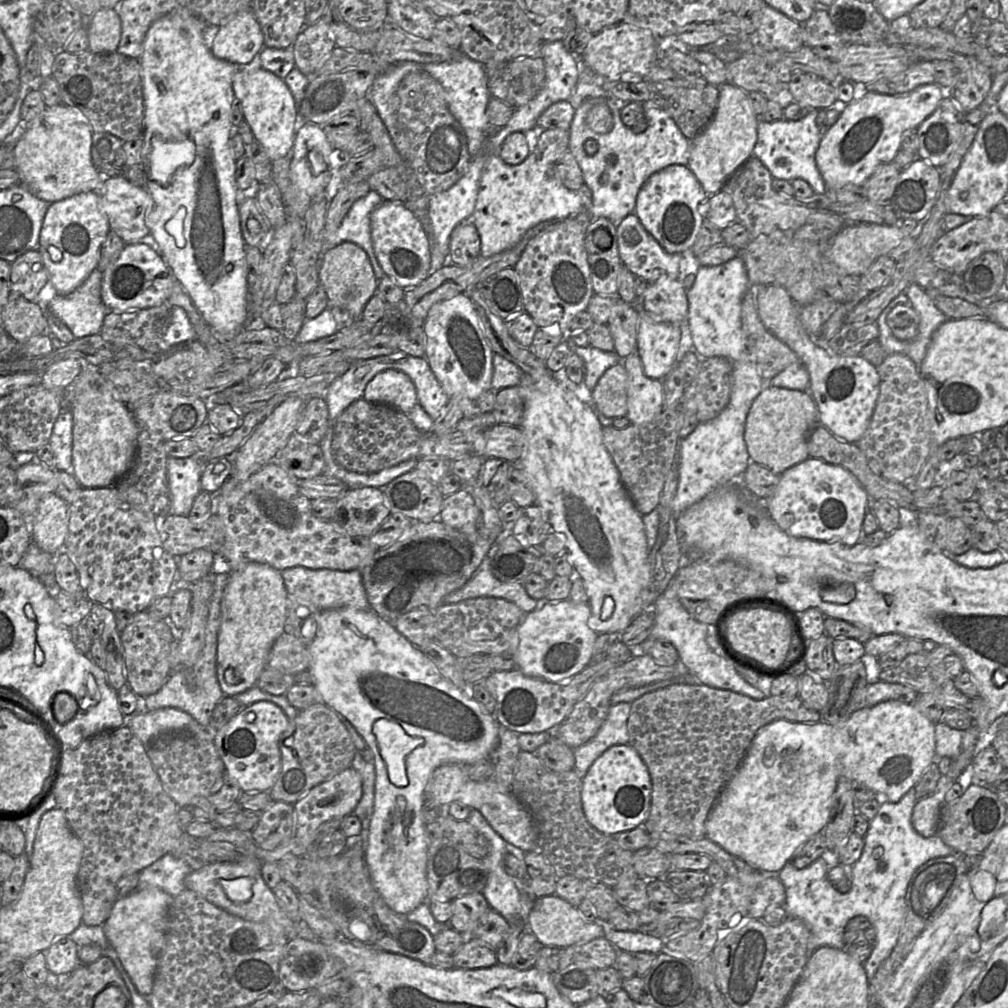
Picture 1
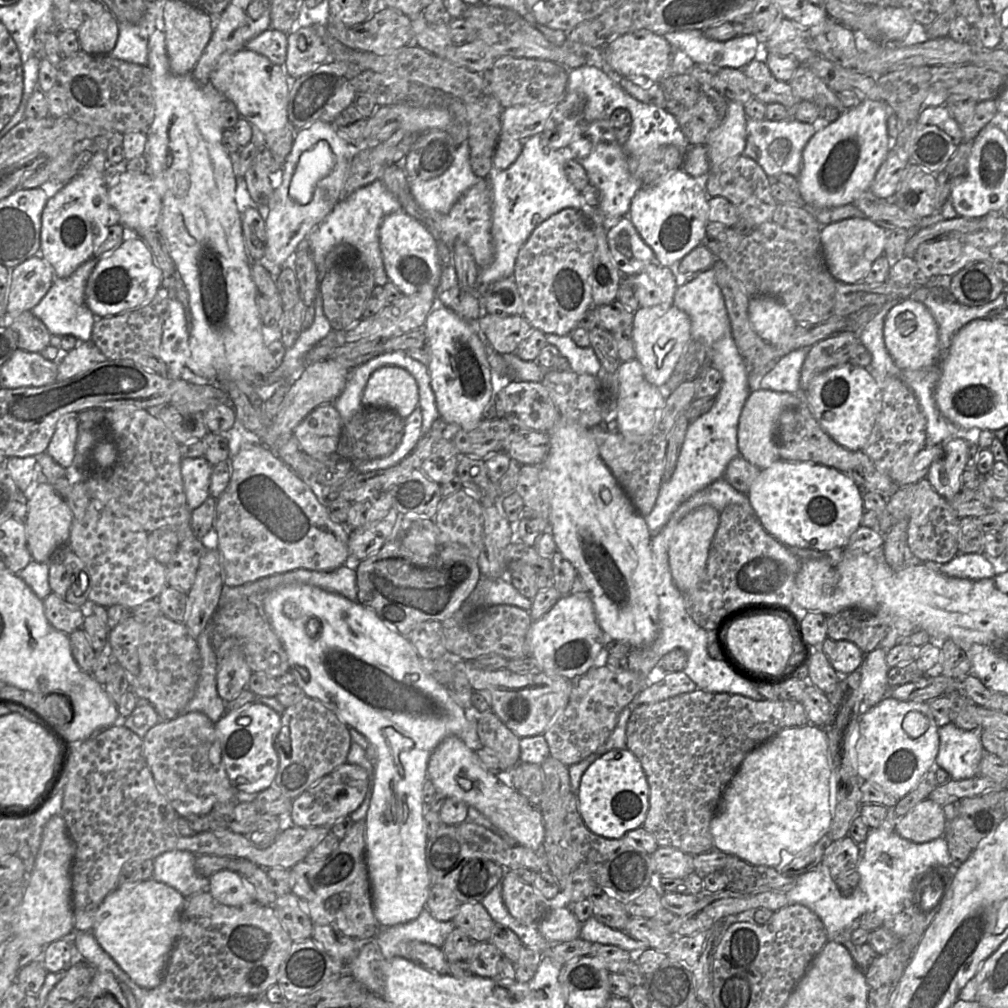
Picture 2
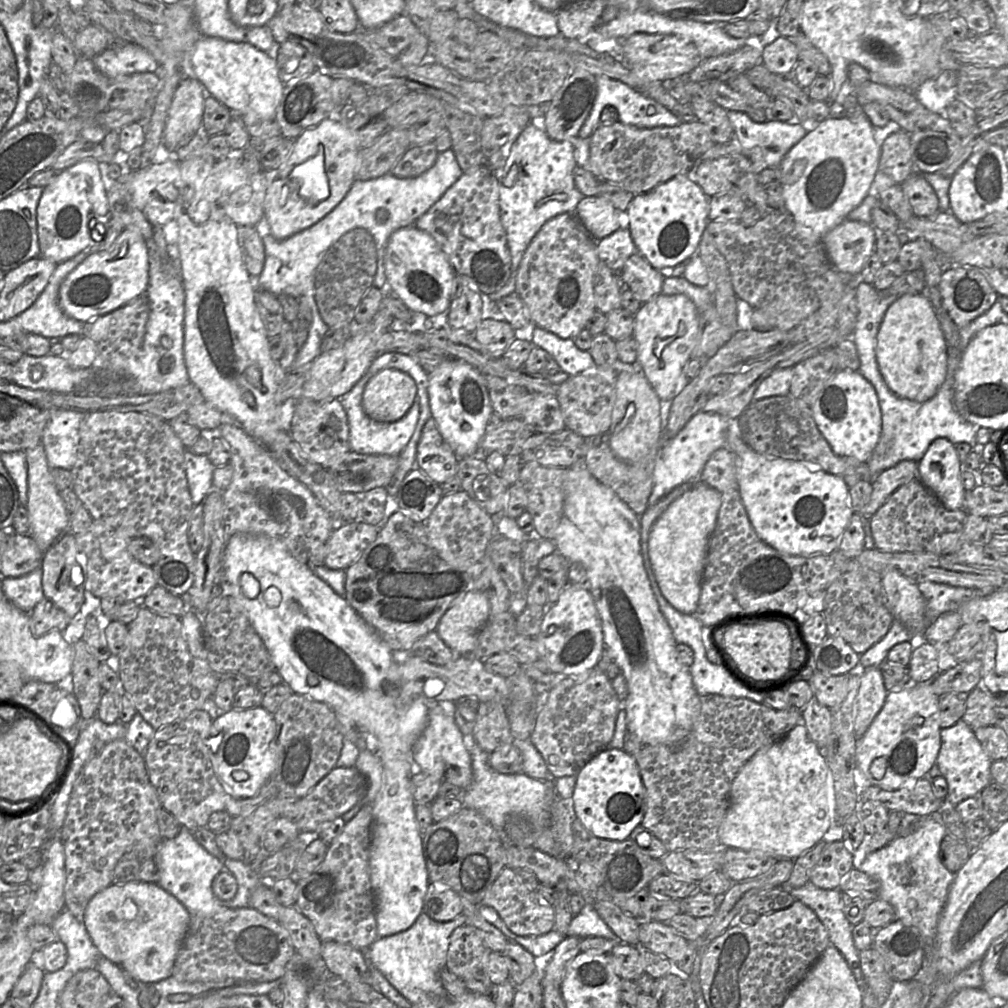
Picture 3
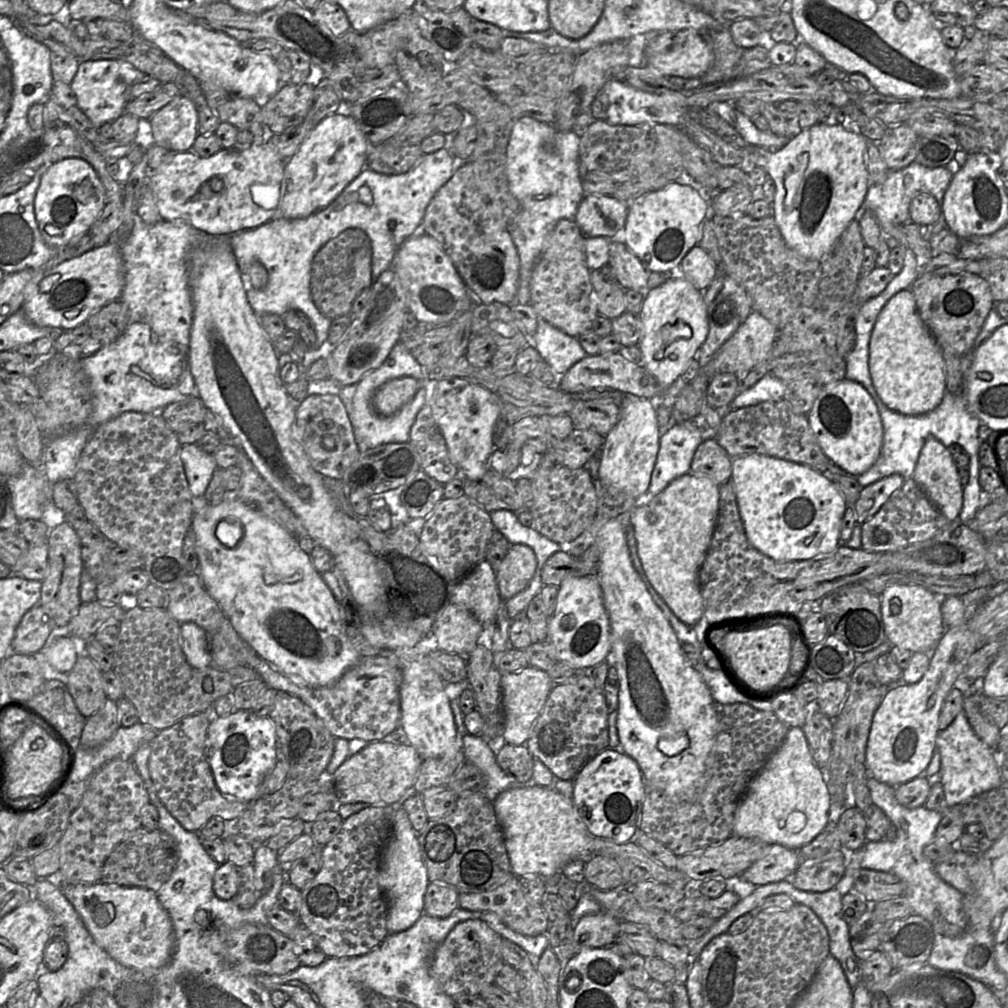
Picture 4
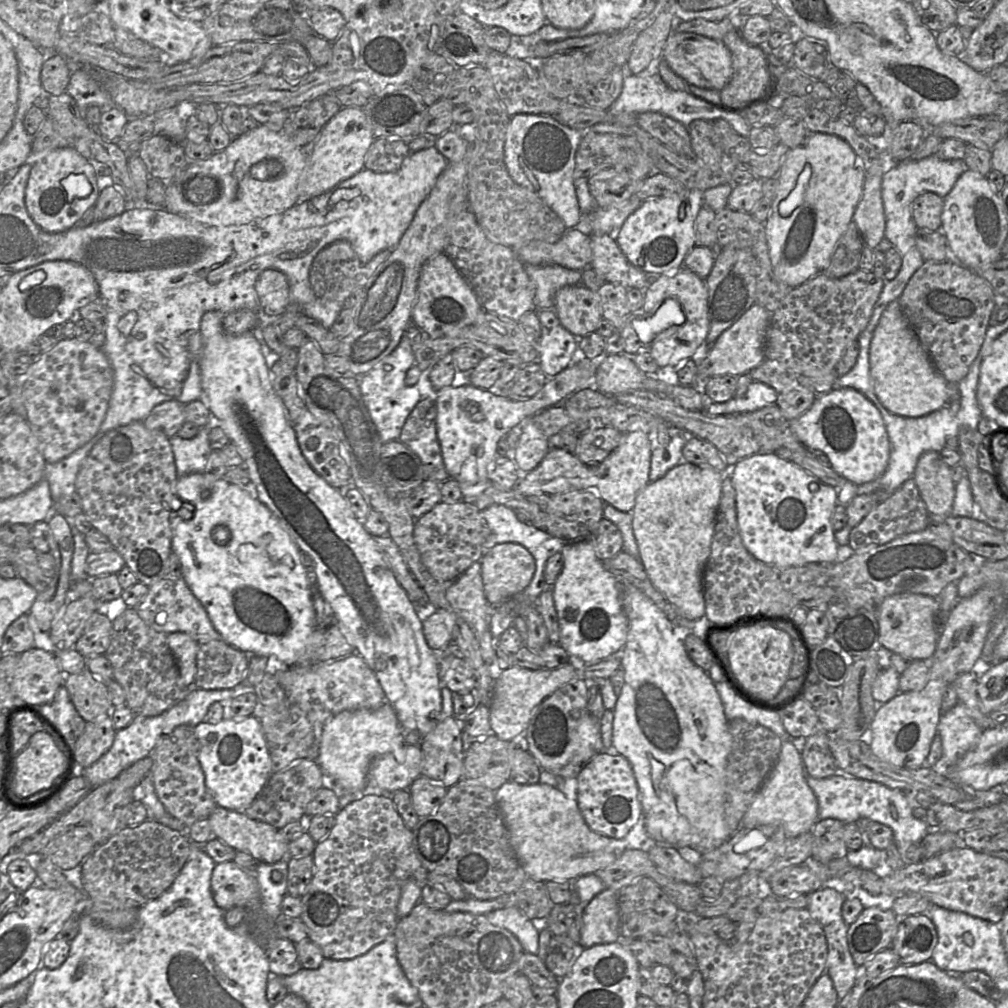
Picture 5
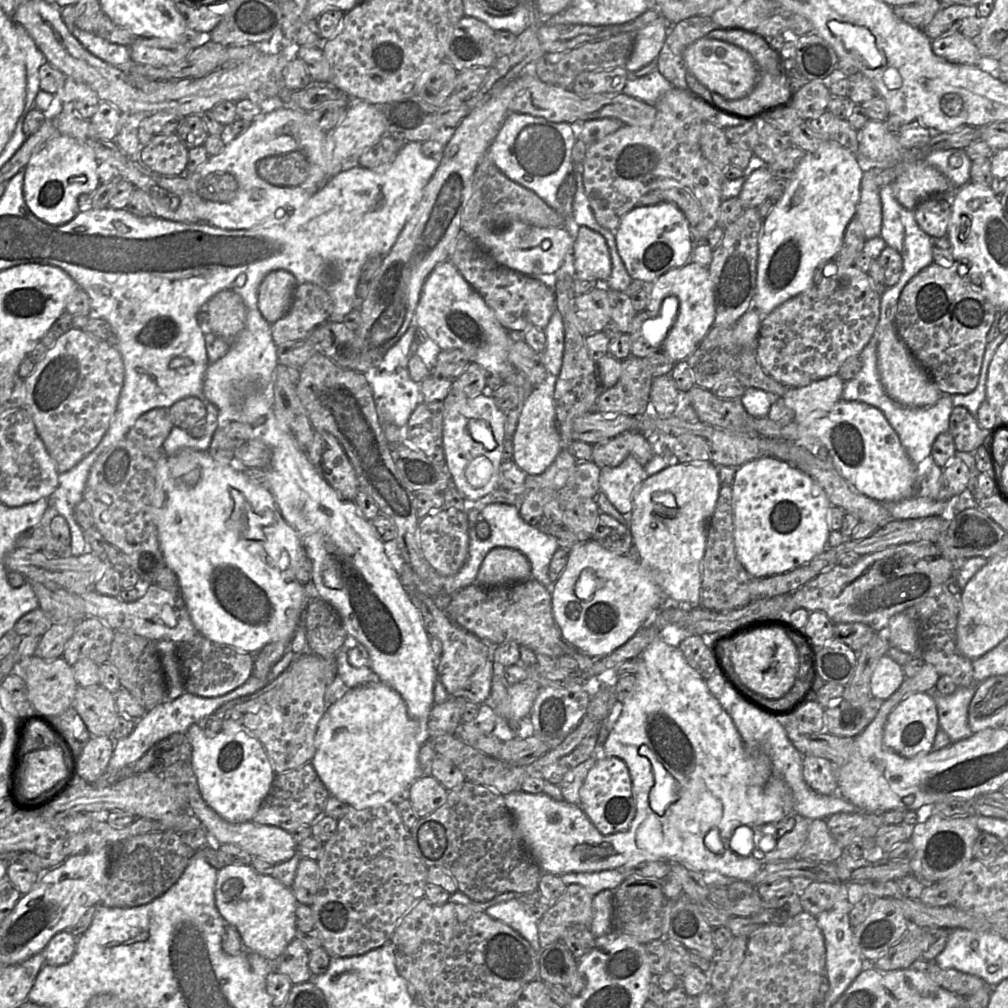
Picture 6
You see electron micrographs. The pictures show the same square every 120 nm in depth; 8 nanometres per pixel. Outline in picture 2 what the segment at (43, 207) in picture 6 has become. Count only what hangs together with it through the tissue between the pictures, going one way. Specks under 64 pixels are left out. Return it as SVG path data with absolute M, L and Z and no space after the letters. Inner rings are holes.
M106 152L93 153L89 163L70 181L48 198L42 212L40 252L52 266L54 279L70 276L94 255L108 234L111 205L105 181Z

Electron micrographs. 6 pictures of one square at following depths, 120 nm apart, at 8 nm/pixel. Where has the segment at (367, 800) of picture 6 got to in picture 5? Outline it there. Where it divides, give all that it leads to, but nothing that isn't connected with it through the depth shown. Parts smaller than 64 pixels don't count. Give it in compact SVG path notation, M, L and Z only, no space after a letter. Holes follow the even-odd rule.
M389 702L376 710L346 710L336 714L324 724L319 747L317 762L325 774L324 787L332 789L338 798L342 794L361 793L373 758L404 746L402 726Z

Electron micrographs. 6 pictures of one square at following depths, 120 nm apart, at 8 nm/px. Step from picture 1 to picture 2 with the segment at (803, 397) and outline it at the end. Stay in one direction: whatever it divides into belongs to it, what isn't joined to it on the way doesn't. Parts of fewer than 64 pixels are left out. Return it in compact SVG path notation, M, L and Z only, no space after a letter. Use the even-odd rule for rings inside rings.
M758 389L752 391L743 407L738 424L739 455L760 470L780 460L776 445L776 433L782 413L799 404L795 394Z

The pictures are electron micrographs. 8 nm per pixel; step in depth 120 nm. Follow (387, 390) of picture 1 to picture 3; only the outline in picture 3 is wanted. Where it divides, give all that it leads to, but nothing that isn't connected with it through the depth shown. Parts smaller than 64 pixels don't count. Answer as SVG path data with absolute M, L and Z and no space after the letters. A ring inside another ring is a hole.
M383 369L366 384L362 406L378 422L395 422L411 408L417 394L415 381L397 369Z

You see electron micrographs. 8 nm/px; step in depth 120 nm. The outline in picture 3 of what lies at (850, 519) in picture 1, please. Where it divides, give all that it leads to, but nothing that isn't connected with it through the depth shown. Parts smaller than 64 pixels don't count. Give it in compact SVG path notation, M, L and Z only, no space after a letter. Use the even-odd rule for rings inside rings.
M729 419L729 426L726 432L726 446L735 456L736 459L736 479L737 489L740 494L741 500L746 509L748 518L753 526L757 535L769 546L777 551L795 556L812 556L814 554L829 554L839 547L841 536L846 529L851 516L854 511L850 506L849 487L843 480L842 476L833 475L820 469L817 465L810 462L794 461L782 459L779 457L768 457L753 451L743 440L742 429L739 419Z

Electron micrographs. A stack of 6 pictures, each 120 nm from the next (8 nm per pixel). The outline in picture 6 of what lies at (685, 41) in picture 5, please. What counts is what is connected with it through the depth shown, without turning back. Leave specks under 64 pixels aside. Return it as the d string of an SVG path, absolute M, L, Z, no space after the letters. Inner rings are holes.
M703 37L689 45L683 54L688 73L692 74L711 93L721 95L725 99L740 99L754 89L758 72L753 58L738 46Z

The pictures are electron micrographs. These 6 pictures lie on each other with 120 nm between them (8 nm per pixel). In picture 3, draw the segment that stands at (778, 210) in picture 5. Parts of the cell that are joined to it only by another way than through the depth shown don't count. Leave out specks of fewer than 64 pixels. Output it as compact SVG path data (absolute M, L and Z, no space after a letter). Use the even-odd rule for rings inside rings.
M865 115L854 118L826 118L796 143L778 166L785 206L795 222L823 237L842 223L846 216L873 191L873 181L879 170L881 146L874 139L874 127Z

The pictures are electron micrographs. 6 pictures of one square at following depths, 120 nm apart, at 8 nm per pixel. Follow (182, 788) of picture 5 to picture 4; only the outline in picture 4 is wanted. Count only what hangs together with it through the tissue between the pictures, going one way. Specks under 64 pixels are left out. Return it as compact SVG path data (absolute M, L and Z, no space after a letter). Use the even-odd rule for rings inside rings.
M205 712L187 716L170 728L159 731L151 743L148 768L157 795L171 816L173 816L183 828L191 832L199 831L213 817L220 817L224 821L237 819L253 803L253 801L244 803L233 800L224 796L217 788L208 762L212 747L210 746L209 749L206 747L210 723Z

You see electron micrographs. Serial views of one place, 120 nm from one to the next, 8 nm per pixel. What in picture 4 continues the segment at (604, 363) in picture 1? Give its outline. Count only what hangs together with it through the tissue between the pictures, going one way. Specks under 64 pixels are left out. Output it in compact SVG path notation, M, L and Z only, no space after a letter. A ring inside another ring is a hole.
M538 316L533 347L555 374L561 376L588 354L581 347L578 337L573 337Z

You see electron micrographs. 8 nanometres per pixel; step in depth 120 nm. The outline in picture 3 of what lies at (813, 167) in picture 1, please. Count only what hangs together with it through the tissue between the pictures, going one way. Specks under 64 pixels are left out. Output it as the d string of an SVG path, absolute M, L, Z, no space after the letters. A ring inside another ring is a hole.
M728 111L728 118L742 153L751 160L753 170L757 174L766 168L778 167L788 151L808 132L803 123L794 124L775 120L756 123L745 112Z

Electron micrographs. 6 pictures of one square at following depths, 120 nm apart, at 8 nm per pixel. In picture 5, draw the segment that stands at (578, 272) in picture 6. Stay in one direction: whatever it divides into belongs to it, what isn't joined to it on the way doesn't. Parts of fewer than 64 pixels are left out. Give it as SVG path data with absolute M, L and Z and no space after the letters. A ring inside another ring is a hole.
M591 233L592 267L605 282L626 285L630 262L622 252L615 237L609 234Z

